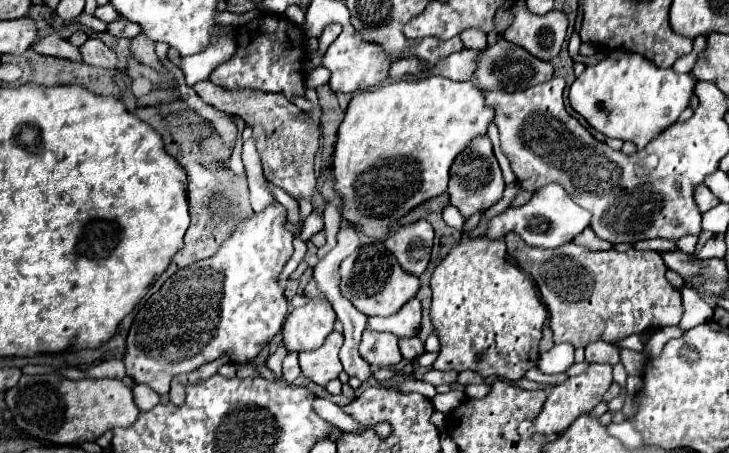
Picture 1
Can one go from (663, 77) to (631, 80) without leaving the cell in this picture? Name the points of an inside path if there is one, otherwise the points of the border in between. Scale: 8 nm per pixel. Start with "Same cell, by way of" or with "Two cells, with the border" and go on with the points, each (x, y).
Same cell, by way of (647, 73)

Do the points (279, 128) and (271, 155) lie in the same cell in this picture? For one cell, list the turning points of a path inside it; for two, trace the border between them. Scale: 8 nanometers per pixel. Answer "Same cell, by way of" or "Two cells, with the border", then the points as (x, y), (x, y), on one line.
Same cell, by way of (274, 137)

